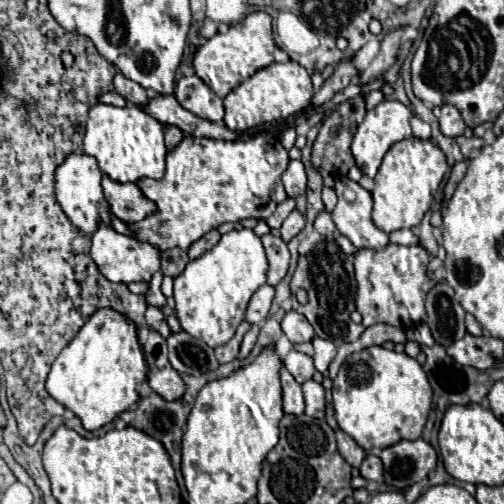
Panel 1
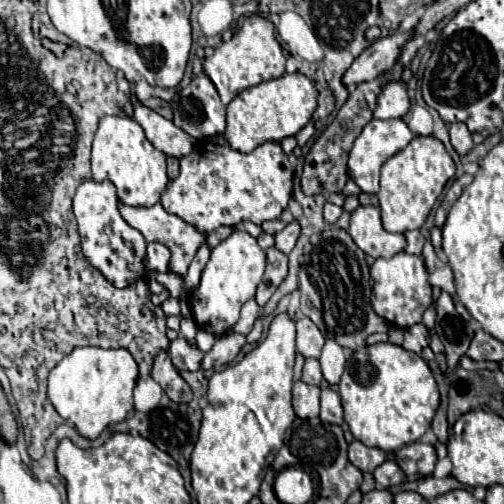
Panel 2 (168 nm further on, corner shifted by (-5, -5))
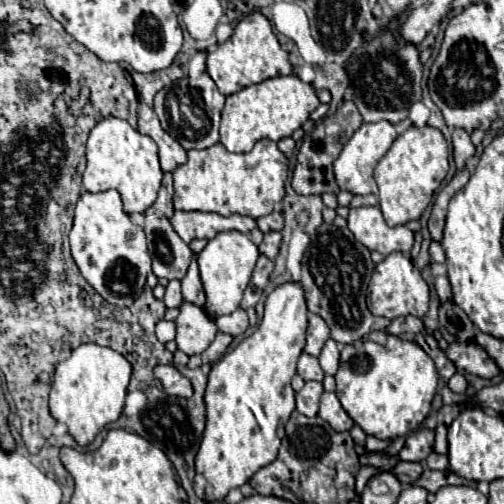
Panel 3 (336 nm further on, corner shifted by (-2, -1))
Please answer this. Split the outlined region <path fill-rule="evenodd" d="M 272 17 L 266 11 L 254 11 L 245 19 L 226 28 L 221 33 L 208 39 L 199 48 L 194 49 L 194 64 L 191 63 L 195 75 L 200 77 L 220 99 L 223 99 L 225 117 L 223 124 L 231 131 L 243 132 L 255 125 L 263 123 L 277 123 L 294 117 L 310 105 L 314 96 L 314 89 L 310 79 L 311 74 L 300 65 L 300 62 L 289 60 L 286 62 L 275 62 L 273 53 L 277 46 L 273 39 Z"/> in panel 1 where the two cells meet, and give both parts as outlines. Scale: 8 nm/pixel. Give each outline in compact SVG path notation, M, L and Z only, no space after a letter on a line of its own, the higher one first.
M254 11L245 19L226 28L221 33L208 39L199 48L194 49L194 64L191 63L195 75L200 77L220 99L225 99L239 83L253 75L258 69L268 67L274 61L273 53L277 46L273 39L272 17L266 11Z
M289 60L273 62L244 79L223 99L225 117L223 124L231 131L243 132L255 125L277 123L294 117L310 105L314 89L311 74L300 62Z

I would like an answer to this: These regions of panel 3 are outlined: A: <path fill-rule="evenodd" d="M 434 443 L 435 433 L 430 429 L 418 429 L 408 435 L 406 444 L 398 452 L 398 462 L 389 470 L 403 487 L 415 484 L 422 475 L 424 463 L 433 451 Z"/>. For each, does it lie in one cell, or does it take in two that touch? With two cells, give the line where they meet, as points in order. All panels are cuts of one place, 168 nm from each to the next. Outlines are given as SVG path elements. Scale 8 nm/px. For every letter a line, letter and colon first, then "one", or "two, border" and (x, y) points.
A: two, border (398, 459), (411, 462), (423, 464)

